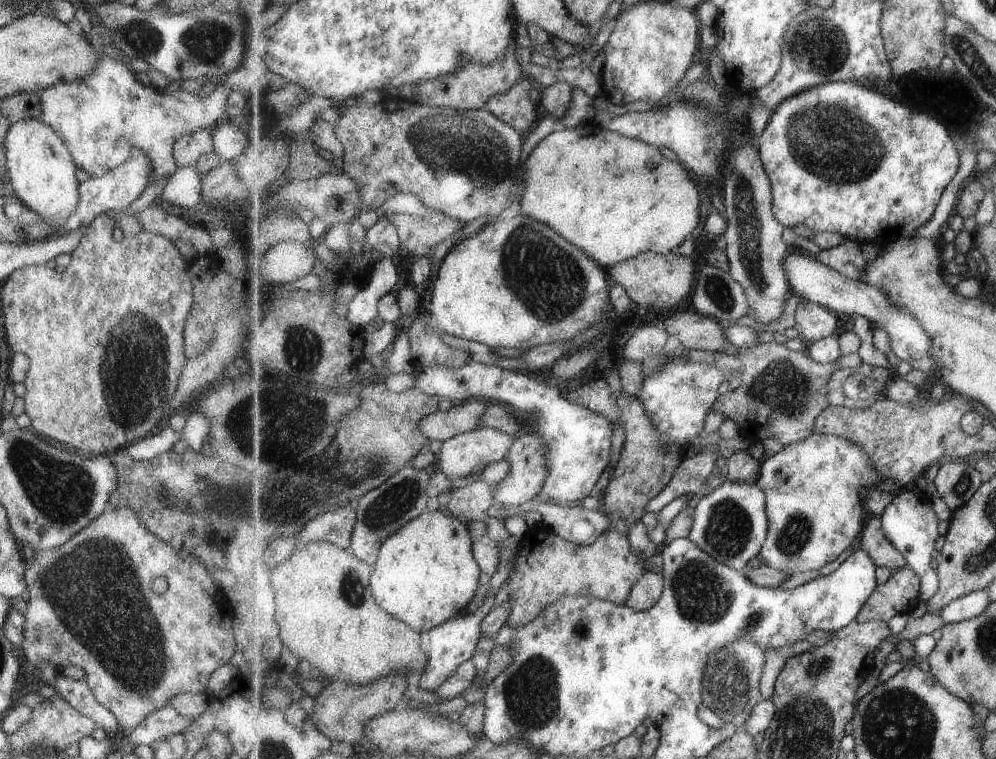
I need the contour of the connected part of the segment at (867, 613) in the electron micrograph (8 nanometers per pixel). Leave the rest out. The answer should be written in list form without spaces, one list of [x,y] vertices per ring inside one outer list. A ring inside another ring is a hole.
[[[911,568],[894,571],[885,584],[877,585],[856,620],[887,621],[899,613],[909,616],[922,600],[921,583],[920,575]]]

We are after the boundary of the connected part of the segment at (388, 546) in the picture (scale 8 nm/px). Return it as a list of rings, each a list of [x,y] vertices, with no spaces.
[[[429,509],[416,519],[413,519],[403,529],[389,537],[380,550],[380,557],[374,564],[370,587],[376,601],[394,617],[421,632],[432,631],[448,620],[460,617],[467,612],[469,604],[480,588],[482,568],[473,552],[472,536],[467,523],[454,515]]]

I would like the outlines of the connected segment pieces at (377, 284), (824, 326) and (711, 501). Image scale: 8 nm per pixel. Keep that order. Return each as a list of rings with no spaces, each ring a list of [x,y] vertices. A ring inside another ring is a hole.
[[[384,257],[375,265],[369,281],[362,286],[348,304],[347,318],[355,326],[363,328],[379,316],[379,300],[391,292],[392,285],[399,284],[399,272],[391,257]]]
[[[802,300],[796,310],[796,330],[803,336],[805,346],[813,344],[822,338],[831,336],[839,328],[838,313],[818,305]]]
[[[725,481],[717,490],[703,496],[693,513],[694,525],[688,536],[705,552],[739,570],[761,554],[768,537],[766,494],[756,484]]]

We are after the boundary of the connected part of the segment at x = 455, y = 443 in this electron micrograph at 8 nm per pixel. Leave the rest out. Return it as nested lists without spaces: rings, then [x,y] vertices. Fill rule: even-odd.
[[[480,426],[476,428],[473,432],[463,433],[453,437],[452,439],[447,439],[443,442],[442,448],[438,456],[438,468],[443,473],[445,473],[449,478],[467,478],[469,474],[480,473],[488,464],[502,461],[506,458],[506,455],[510,453],[512,444],[518,439],[516,435],[510,435],[491,427]]]

